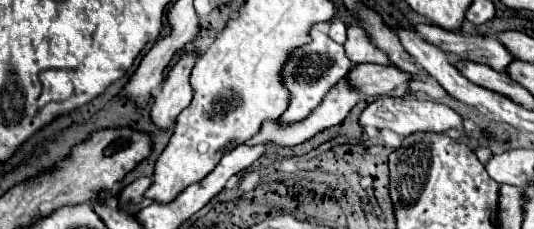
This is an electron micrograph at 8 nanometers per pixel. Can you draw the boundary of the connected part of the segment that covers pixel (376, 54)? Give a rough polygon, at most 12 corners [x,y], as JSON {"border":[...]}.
{"border":[[361,24],[347,28],[345,50],[353,64],[391,62]]}

